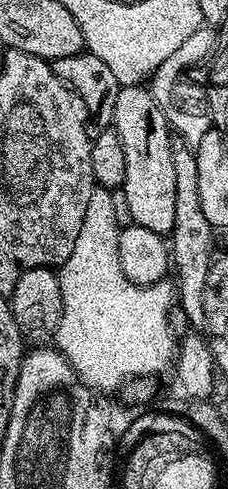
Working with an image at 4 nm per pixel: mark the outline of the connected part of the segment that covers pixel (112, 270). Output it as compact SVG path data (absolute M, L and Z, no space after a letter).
M95 187L92 191L92 199L88 199L88 211L84 211L84 223L80 223L80 235L76 239L76 247L72 247L72 255L57 270L60 287L60 295L63 297L63 314L60 315L60 323L55 330L52 341L59 353L63 353L68 359L68 363L76 371L80 378L89 389L101 393L117 392L128 380L137 378L156 377L156 374L166 372L171 368L176 355L176 337L170 327L170 314L176 301L176 289L169 280L156 282L155 285L138 286L129 281L128 276L120 267L120 251L117 247L120 222L118 223L118 209L114 206L115 194L111 190Z

